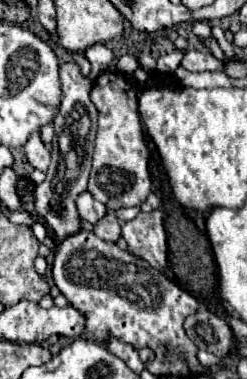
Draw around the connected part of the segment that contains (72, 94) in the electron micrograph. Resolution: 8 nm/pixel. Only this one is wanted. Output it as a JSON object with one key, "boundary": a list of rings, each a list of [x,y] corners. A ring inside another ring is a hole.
{"boundary":[[[71,60],[61,64],[61,84],[63,84],[63,102],[59,114],[55,118],[55,138],[51,150],[51,166],[47,170],[47,178],[35,188],[35,210],[49,224],[49,228],[63,240],[65,236],[79,232],[79,214],[75,208],[75,198],[87,190],[87,180],[91,172],[91,156],[95,148],[95,132],[97,132],[97,110],[89,98],[89,90],[93,80],[83,76],[79,66]],[[61,138],[69,138],[69,148],[63,152],[59,146]]]}

